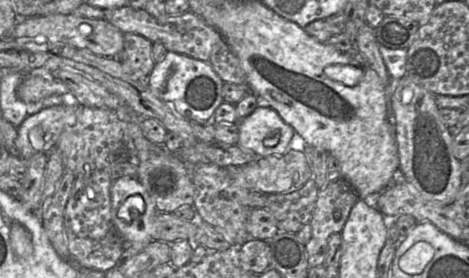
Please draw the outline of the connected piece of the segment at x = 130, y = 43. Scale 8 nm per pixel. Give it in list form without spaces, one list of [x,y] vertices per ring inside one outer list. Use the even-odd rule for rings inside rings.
[[[124,33],[123,50],[114,59],[118,59],[132,77],[148,77],[155,65],[152,44],[141,35]]]

